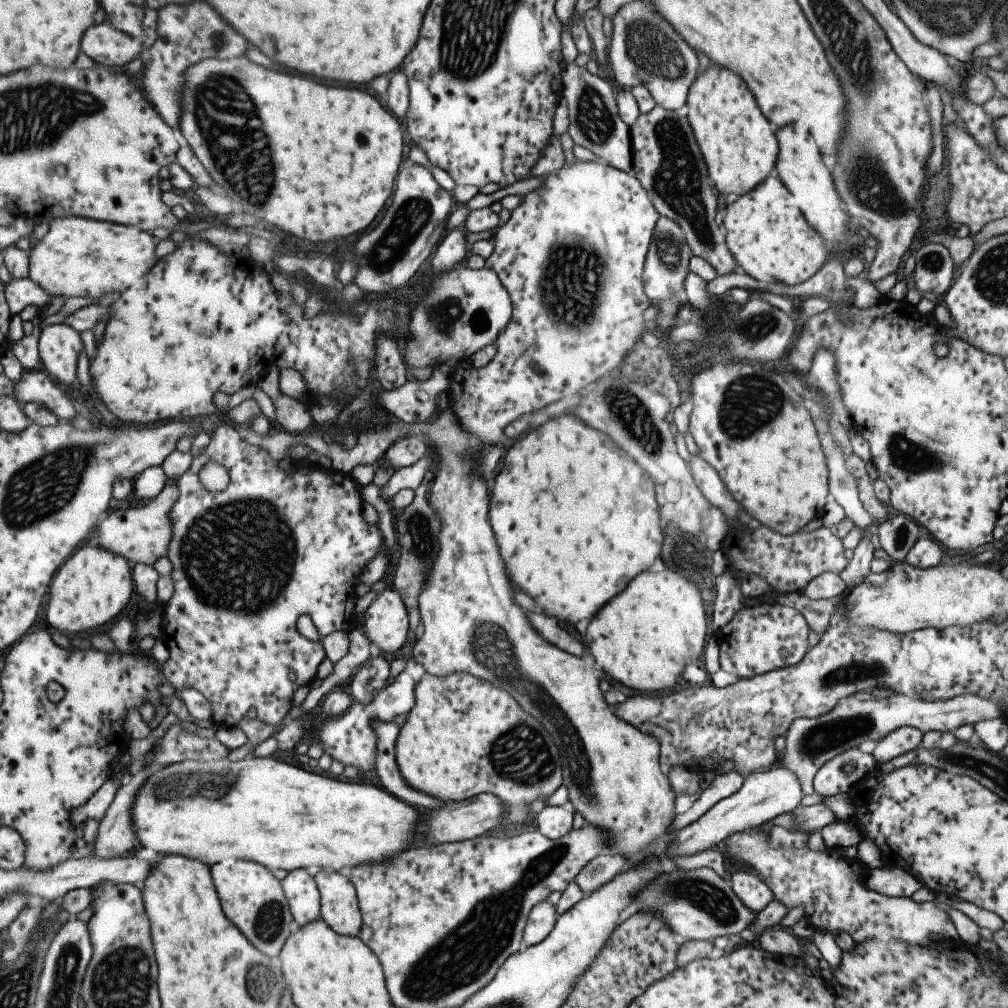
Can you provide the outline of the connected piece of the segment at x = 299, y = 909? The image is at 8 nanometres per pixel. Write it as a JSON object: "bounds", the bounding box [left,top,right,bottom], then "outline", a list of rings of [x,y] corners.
{"bounds":[280,868,320,926],"outline":[[[303,868],[289,871],[280,884],[297,926],[305,926],[320,917],[320,897],[314,878]]]}

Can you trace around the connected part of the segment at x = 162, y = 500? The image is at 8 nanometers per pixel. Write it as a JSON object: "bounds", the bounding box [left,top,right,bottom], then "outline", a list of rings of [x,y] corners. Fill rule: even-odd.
{"bounds":[94,478,178,565],"outline":[[[167,478],[161,493],[143,506],[129,508],[127,505],[114,512],[107,512],[98,524],[94,525],[97,531],[95,542],[97,548],[103,548],[105,552],[113,552],[117,556],[129,562],[151,565],[159,556],[166,556],[171,538],[169,526],[169,508],[173,506],[178,498],[178,489],[175,480]]]}

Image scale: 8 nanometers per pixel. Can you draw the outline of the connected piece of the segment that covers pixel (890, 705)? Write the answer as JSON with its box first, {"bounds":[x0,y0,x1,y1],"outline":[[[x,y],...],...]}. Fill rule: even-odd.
{"bounds":[779,694,1003,796],"outline":[[[891,694],[879,700],[854,700],[850,695],[841,699],[829,712],[817,718],[797,718],[785,732],[783,754],[779,756],[781,766],[789,770],[801,784],[804,796],[814,793],[812,777],[825,762],[832,760],[851,748],[859,747],[866,741],[878,742],[900,727],[916,728],[920,732],[948,732],[965,724],[1003,717],[1003,702],[985,700],[973,694],[958,695],[948,700],[925,701],[902,695]]]}

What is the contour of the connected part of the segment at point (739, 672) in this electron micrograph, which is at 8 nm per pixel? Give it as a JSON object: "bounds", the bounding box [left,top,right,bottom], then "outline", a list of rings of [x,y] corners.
{"bounds":[713,604,809,679],"outline":[[[781,604],[742,606],[713,637],[719,646],[719,668],[739,679],[761,676],[801,662],[807,650],[809,626],[795,608]]]}

